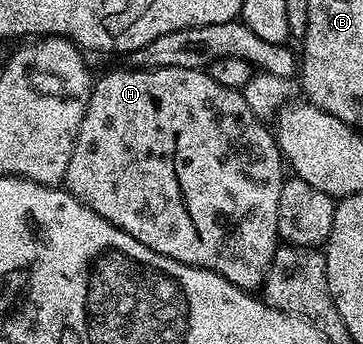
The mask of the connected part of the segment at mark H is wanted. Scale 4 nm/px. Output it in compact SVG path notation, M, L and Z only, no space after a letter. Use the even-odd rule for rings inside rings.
M124 66L125 68L117 68L114 72L109 72L106 76L96 77L95 83L92 85L89 93L89 105L85 111L83 122L77 131L75 138L75 150L71 150L71 162L67 162L67 174L65 175L63 184L68 192L75 198L79 198L79 202L86 204L91 210L95 210L95 214L99 214L99 218L107 218L107 222L111 222L111 226L115 226L119 230L123 230L127 234L131 234L131 238L135 238L135 242L143 242L143 246L147 246L151 250L155 250L164 256L170 256L175 262L183 262L187 266L195 266L196 268L206 268L215 274L219 274L223 278L227 278L227 282L231 282L235 286L246 290L257 290L265 283L265 275L271 265L273 265L273 255L277 253L279 247L279 237L277 235L277 219L279 218L279 190L283 183L283 175L281 176L281 164L283 168L283 157L281 149L277 147L277 138L272 131L269 132L264 128L262 121L251 110L251 106L247 104L242 93L235 88L228 88L219 82L215 82L215 78L209 76L208 71L200 68L135 68L132 66Z

